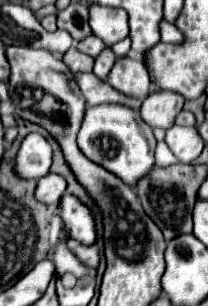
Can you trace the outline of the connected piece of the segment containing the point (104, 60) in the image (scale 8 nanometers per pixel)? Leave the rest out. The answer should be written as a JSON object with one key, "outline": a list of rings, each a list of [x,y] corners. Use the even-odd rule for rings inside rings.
{"outline":[[[105,47],[97,57],[95,57],[95,65],[93,65],[93,73],[99,77],[99,79],[107,79],[107,73],[111,71],[113,67],[113,61],[115,61],[115,55],[111,51],[111,47]]]}

